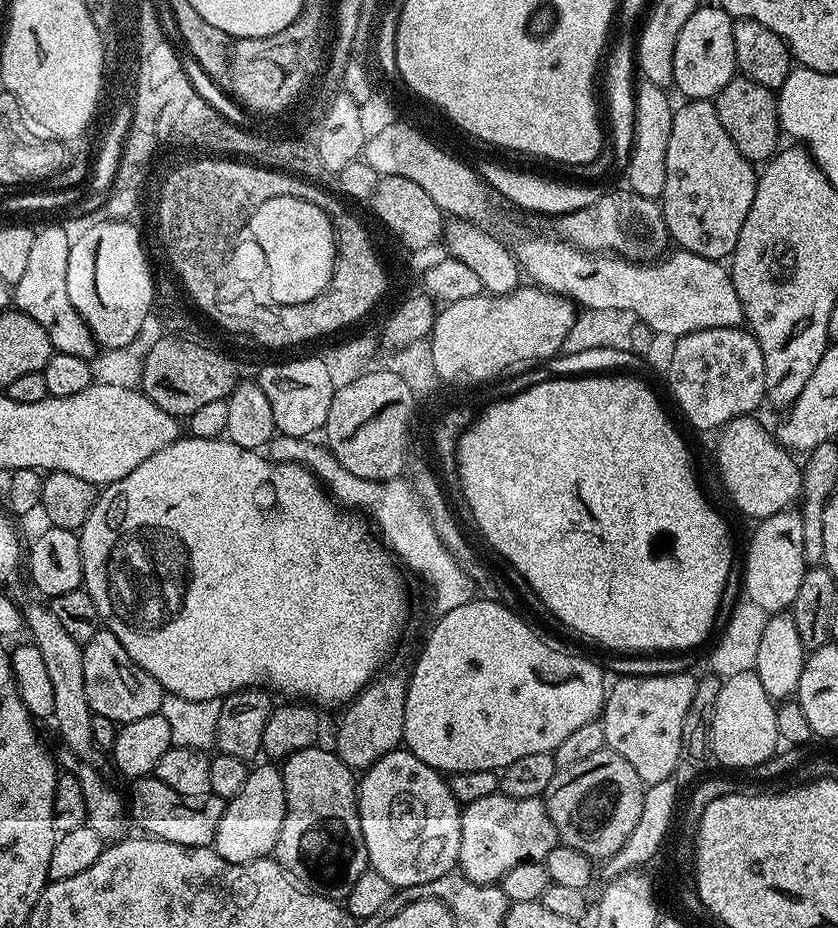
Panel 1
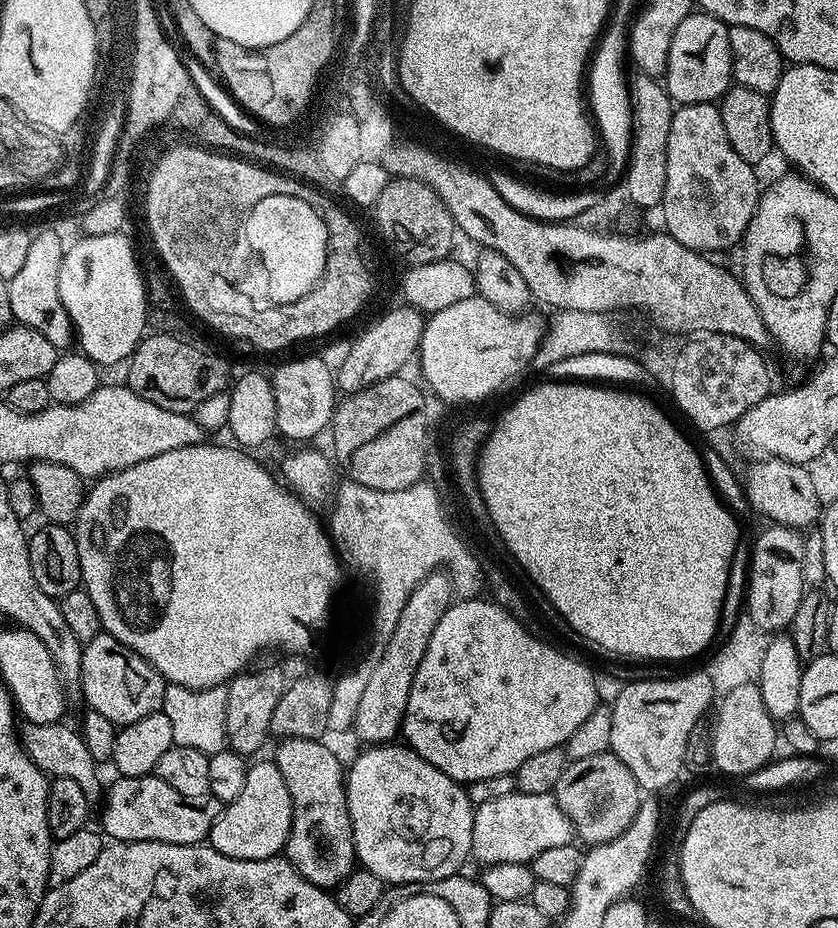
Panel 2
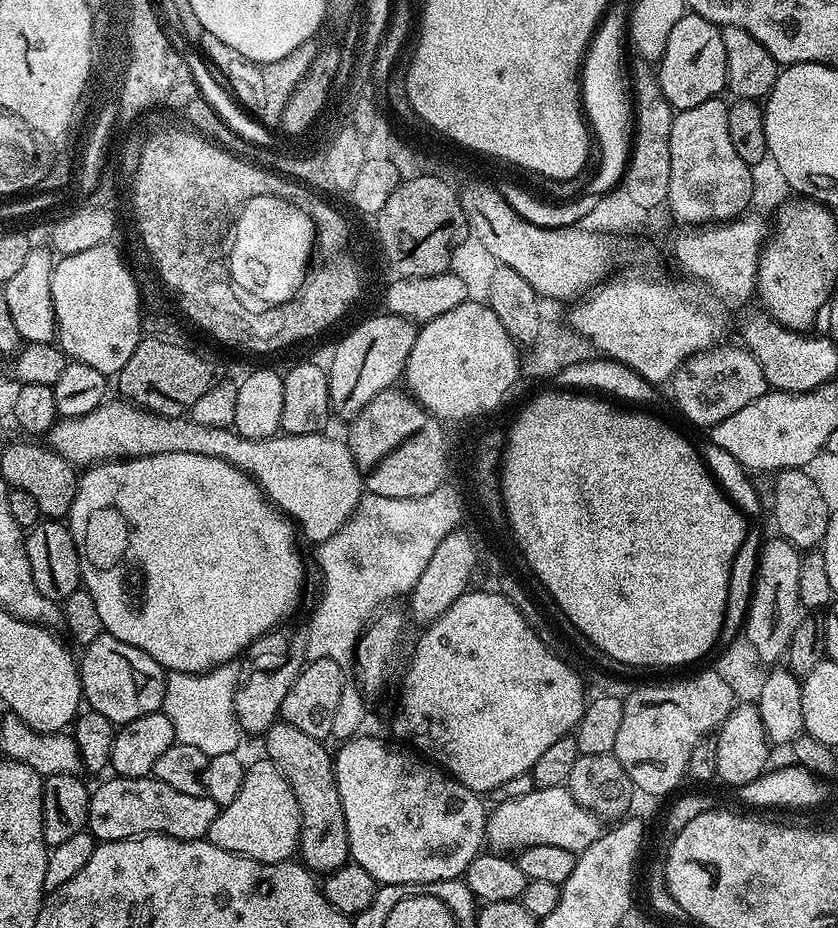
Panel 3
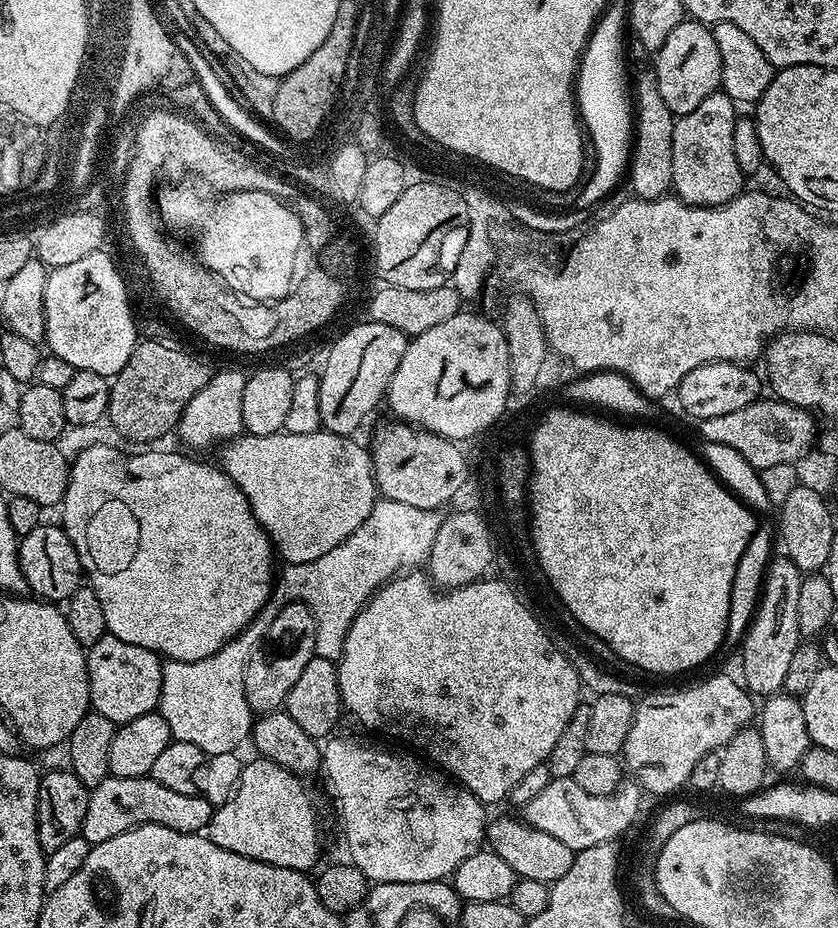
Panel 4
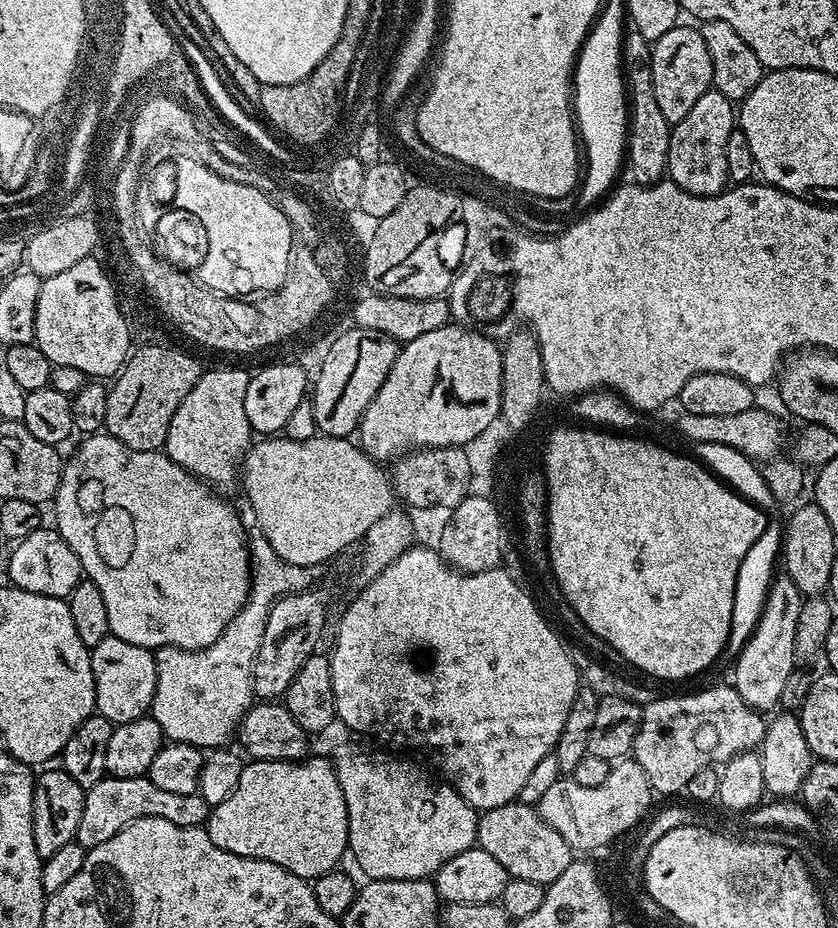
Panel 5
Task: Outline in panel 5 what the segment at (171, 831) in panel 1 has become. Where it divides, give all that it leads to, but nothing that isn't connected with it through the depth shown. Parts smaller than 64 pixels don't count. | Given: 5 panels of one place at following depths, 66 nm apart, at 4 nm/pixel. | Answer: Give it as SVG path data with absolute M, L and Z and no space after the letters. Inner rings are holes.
M105 775L93 788L84 793L82 819L78 822L75 843L84 849L102 846L102 842L114 838L118 830L130 826L138 818L166 818L174 826L201 827L208 819L210 806L198 794L173 794L170 790L161 790L147 776L138 778L118 778Z

